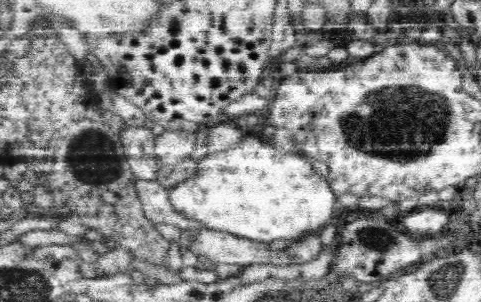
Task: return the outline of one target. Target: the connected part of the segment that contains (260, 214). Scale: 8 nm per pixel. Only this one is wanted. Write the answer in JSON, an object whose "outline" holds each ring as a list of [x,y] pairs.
{"outline":[[[262,136],[244,137],[238,144],[233,144],[230,150],[201,158],[196,176],[169,189],[169,199],[176,210],[197,220],[202,227],[267,244],[273,240],[285,240],[290,245],[298,238],[301,241],[319,235],[323,228],[332,224],[341,209],[337,193],[332,192],[324,176],[314,172],[314,166],[306,158],[274,148]]]}

